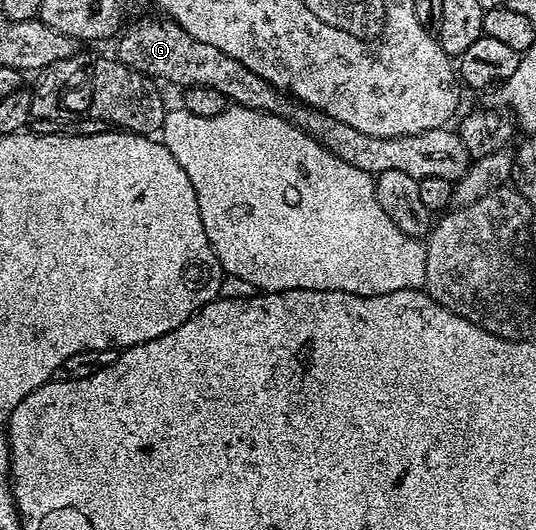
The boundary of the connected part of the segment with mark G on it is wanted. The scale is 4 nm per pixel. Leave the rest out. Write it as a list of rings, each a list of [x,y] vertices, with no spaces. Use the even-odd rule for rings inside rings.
[[[167,17],[159,18],[129,22],[119,32],[120,62],[143,75],[151,75],[157,81],[169,79],[170,82],[177,83],[180,89],[206,85],[218,89],[218,93],[225,95],[237,107],[280,115],[320,140],[323,147],[342,157],[342,161],[369,173],[402,169],[402,173],[410,173],[410,177],[418,180],[442,177],[455,181],[468,172],[470,156],[466,145],[462,145],[459,134],[447,126],[389,139],[358,133],[358,129],[350,129],[350,125],[342,125],[342,121],[334,121],[334,117],[306,107],[291,95],[279,91],[274,84],[267,83],[262,77],[258,77],[258,73],[246,69],[246,65],[230,57],[230,53],[222,53],[222,49],[214,49],[214,45],[206,45],[206,41],[198,41],[198,37],[190,37],[186,29]]]

